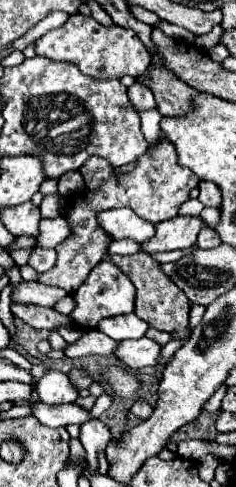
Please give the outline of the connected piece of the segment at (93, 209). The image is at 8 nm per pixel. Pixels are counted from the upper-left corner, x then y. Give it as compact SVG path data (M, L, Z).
M162 137L162 141L156 147L148 149L146 155L138 159L138 167L132 173L116 177L112 175L114 169L104 159L88 159L82 165L80 173L84 175L86 191L82 195L72 197L72 211L66 215L74 231L66 241L62 241L62 245L56 247L58 253L56 265L50 271L38 275L40 283L62 287L68 293L74 293L84 283L92 267L96 267L98 261L102 261L102 257L106 255L110 237L96 223L98 211L114 207L130 207L134 213L148 213L148 221L156 225L160 221L176 217L180 205L186 199L190 199L190 191L200 183L200 179L190 169L178 165L176 149L166 137Z

